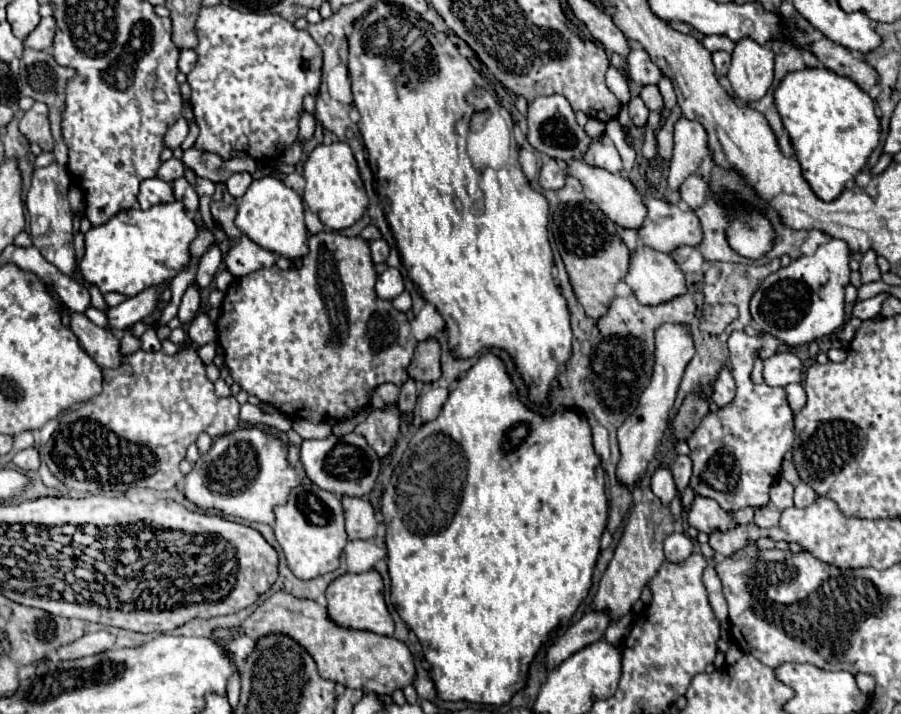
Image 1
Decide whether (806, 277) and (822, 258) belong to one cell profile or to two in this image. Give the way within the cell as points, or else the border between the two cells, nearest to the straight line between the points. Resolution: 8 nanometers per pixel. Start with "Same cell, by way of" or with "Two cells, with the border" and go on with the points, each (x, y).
Same cell, by way of (816, 268)

